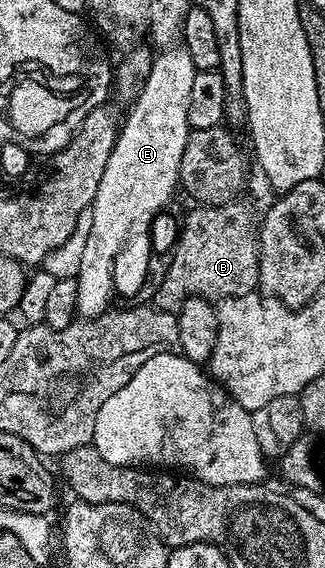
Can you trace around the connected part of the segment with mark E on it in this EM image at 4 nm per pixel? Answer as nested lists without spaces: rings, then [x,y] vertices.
[[[181,45],[167,46],[160,55],[154,55],[150,61],[150,72],[144,81],[142,91],[138,94],[138,98],[133,100],[130,116],[125,116],[124,122],[121,124],[118,132],[118,140],[112,149],[112,157],[108,157],[108,165],[104,168],[104,177],[100,177],[100,189],[96,189],[96,197],[94,204],[90,206],[90,215],[93,218],[92,231],[85,242],[84,257],[81,258],[80,269],[77,276],[78,281],[78,315],[82,317],[93,317],[95,315],[103,315],[111,306],[110,303],[114,299],[114,295],[134,295],[138,290],[146,287],[146,275],[150,272],[152,260],[150,260],[150,226],[154,223],[154,218],[162,211],[162,206],[170,199],[174,187],[179,186],[178,170],[180,169],[180,157],[184,157],[184,145],[188,141],[192,130],[188,121],[188,96],[192,94],[192,77],[195,70],[192,65],[192,57],[188,57],[188,49]]]

